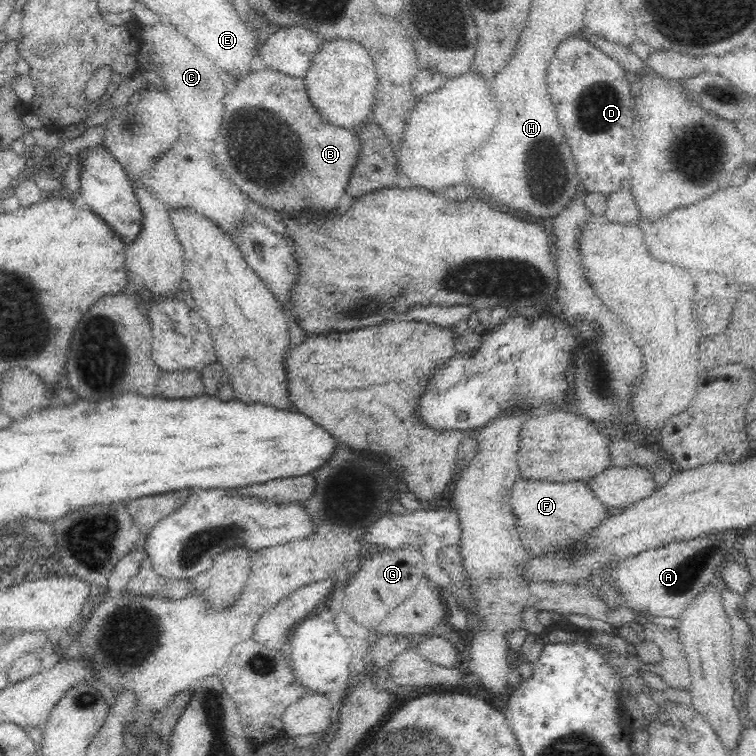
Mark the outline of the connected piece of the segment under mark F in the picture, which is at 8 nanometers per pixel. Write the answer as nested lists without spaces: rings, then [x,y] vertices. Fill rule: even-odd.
[[[518,478],[514,481],[509,497],[519,537],[531,555],[558,549],[565,551],[566,546],[570,546],[608,517],[605,513],[606,506],[600,504],[584,481],[555,483],[546,479]]]

